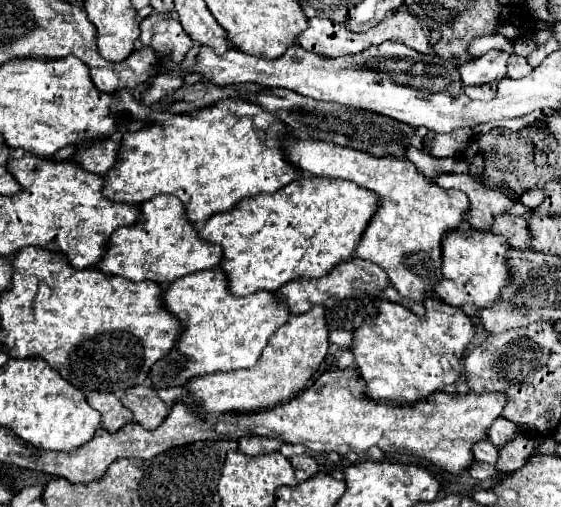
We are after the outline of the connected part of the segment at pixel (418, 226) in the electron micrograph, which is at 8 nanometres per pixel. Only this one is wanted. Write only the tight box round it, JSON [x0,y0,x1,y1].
[287,138,471,316]

